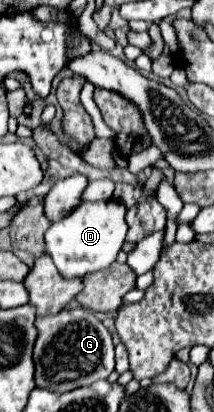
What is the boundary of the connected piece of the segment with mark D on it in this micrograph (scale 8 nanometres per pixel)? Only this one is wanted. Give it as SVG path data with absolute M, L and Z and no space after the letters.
M83 201L77 209L73 209L61 221L55 221L49 231L45 233L47 253L53 257L53 263L63 273L63 277L85 277L87 273L107 269L117 259L121 245L125 243L127 235L127 221L125 221L127 207L117 201Z

